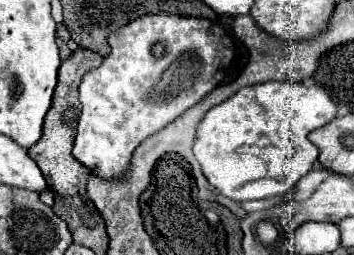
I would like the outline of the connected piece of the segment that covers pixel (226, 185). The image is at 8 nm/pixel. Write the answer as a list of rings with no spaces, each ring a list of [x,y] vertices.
[[[280,80],[246,86],[202,118],[194,156],[204,176],[222,196],[236,202],[282,196],[318,160],[318,150],[310,150],[308,134],[326,126],[336,116],[336,110],[338,106],[318,84],[304,86],[302,82]]]

